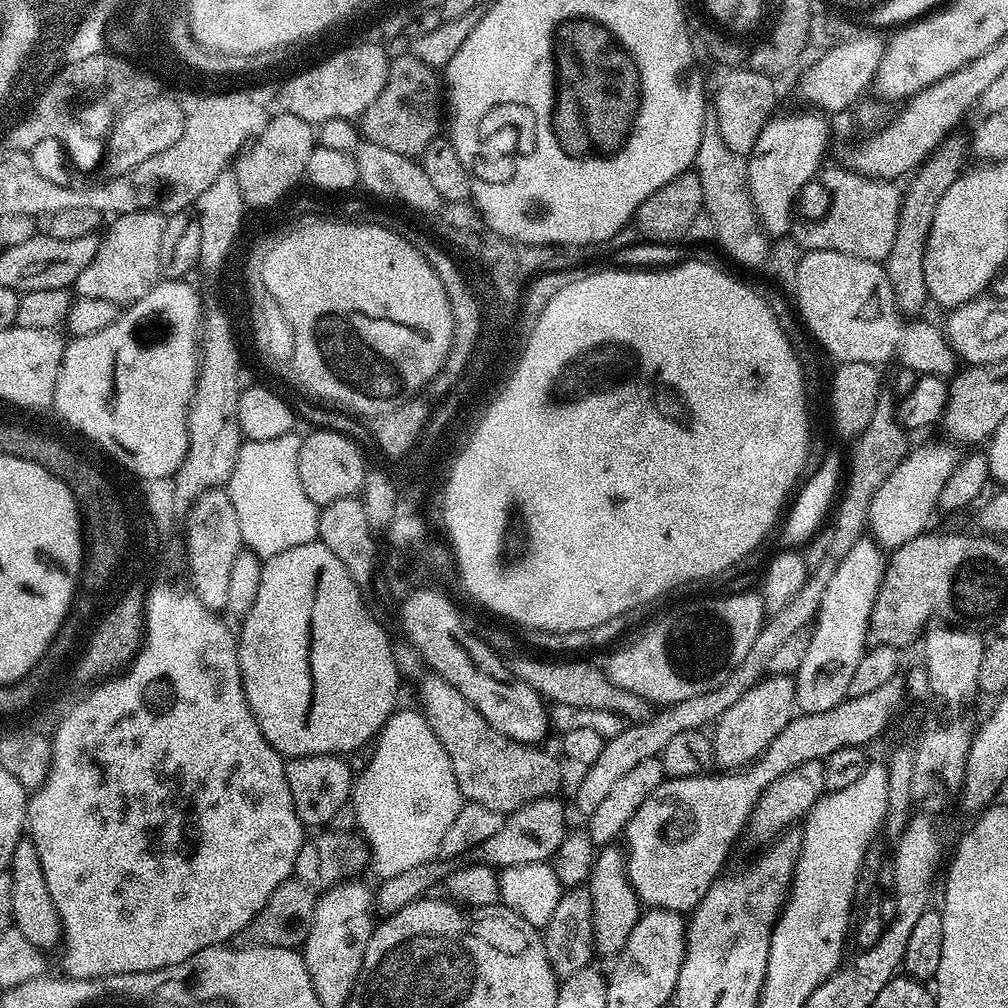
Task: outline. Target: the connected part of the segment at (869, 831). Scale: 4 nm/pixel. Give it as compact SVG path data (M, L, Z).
M869 763L866 774L858 778L846 790L824 792L808 812L802 824L804 837L800 847L800 857L792 875L792 888L787 893L787 900L776 917L770 938L769 965L766 966L765 984L760 992L809 992L814 994L826 976L832 975L842 963L840 955L844 952L844 935L850 932L850 921L854 913L855 879L863 855L877 839L884 819L888 813L886 790L888 789L888 770L883 763Z

